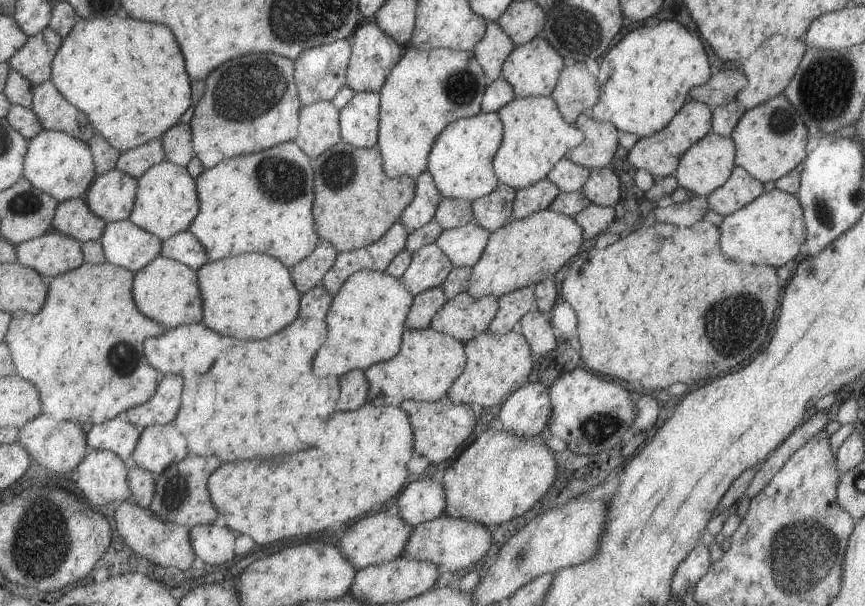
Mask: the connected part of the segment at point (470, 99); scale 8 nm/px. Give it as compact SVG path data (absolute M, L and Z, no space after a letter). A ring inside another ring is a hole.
M407 48L407 52L389 70L379 90L377 143L381 154L383 173L388 178L408 177L415 181L426 170L429 150L439 132L455 120L480 113L481 98L490 81L485 77L471 51L453 51L445 48L421 51Z

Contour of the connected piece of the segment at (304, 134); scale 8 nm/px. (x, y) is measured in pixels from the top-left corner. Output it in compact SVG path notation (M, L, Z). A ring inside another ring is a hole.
M330 101L301 105L298 132L293 140L310 160L340 142L338 109Z

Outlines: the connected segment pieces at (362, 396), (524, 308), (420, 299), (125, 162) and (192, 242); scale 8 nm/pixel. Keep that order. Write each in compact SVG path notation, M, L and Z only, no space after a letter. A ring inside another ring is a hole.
M351 370L339 376L338 380L341 394L337 400L337 410L342 412L355 411L366 403L368 383L363 371Z
M530 285L499 297L497 313L487 331L497 335L510 332L528 311L534 309L533 288L534 286Z
M441 286L427 288L412 296L412 304L405 320L405 329L424 330L430 327L431 318L445 304Z
M152 139L141 146L120 152L115 169L137 180L145 173L145 170L164 161L164 158L162 141Z
M185 230L161 241L160 256L181 262L197 271L208 262L203 246Z

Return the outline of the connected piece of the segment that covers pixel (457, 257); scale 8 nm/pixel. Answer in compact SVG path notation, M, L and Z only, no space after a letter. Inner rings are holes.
M474 222L453 229L443 229L435 246L449 258L453 267L472 268L481 257L489 232Z

